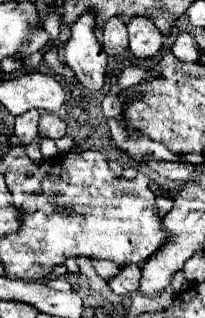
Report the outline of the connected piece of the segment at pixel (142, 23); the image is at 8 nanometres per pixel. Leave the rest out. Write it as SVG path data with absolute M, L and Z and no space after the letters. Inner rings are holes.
M131 17L129 21L129 49L135 57L147 59L159 53L163 47L163 35L149 17Z

